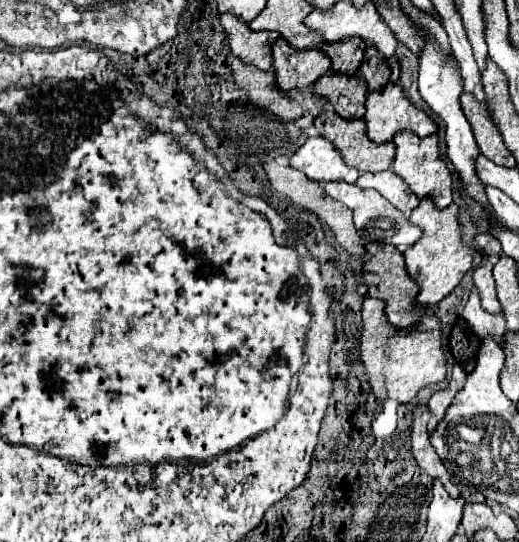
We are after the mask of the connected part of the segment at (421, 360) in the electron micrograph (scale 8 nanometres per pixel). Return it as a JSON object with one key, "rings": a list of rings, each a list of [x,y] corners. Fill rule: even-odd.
{"rings":[[[375,298],[363,300],[361,306],[361,340],[359,360],[365,368],[367,382],[377,400],[397,400],[407,404],[415,398],[419,388],[441,382],[447,372],[447,360],[441,350],[441,328],[437,318],[423,318],[409,328],[393,328],[383,314],[383,302]]]}

